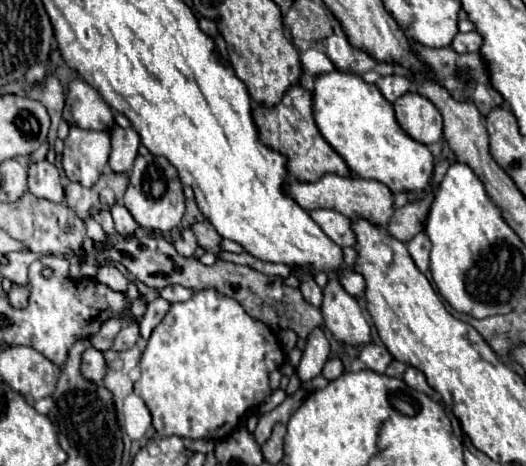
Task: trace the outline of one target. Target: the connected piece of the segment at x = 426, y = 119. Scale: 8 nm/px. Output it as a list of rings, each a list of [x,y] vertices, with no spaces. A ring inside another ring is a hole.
[[[406,92],[394,102],[396,120],[402,130],[422,144],[442,138],[442,116],[438,108],[418,92]]]

